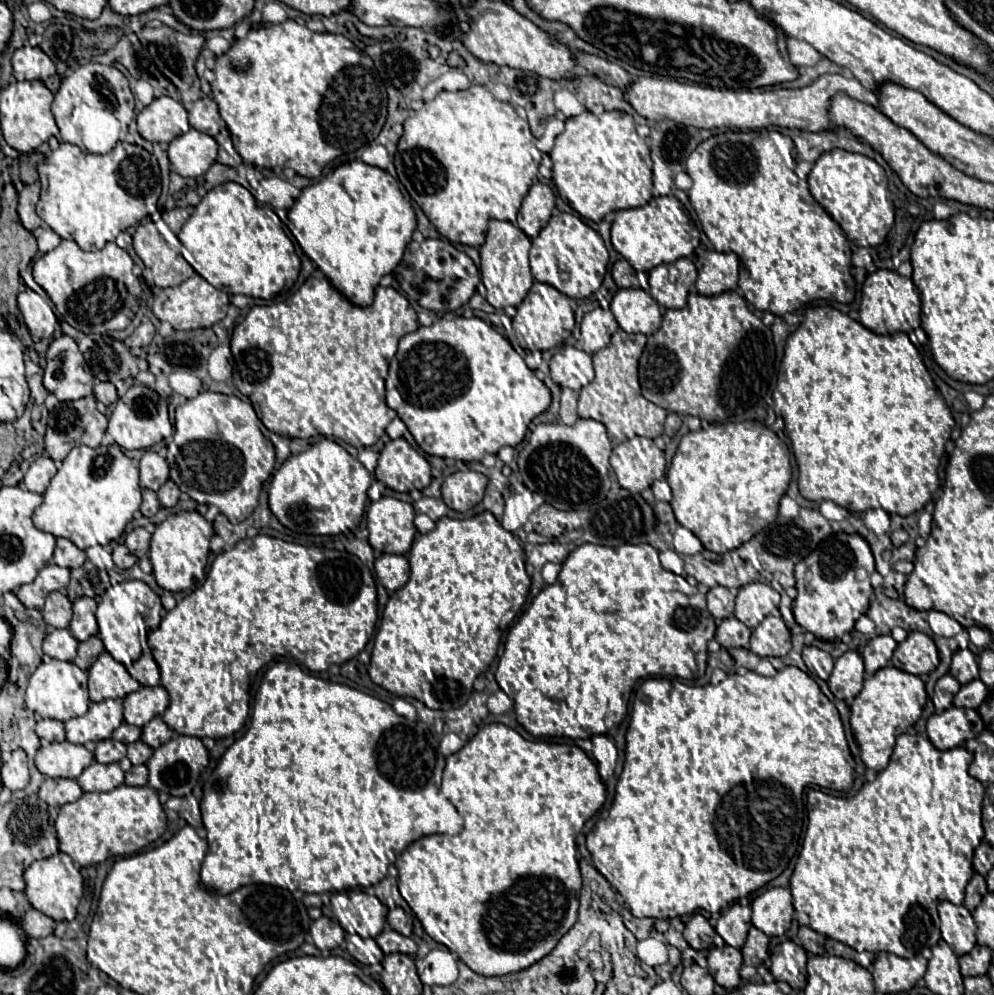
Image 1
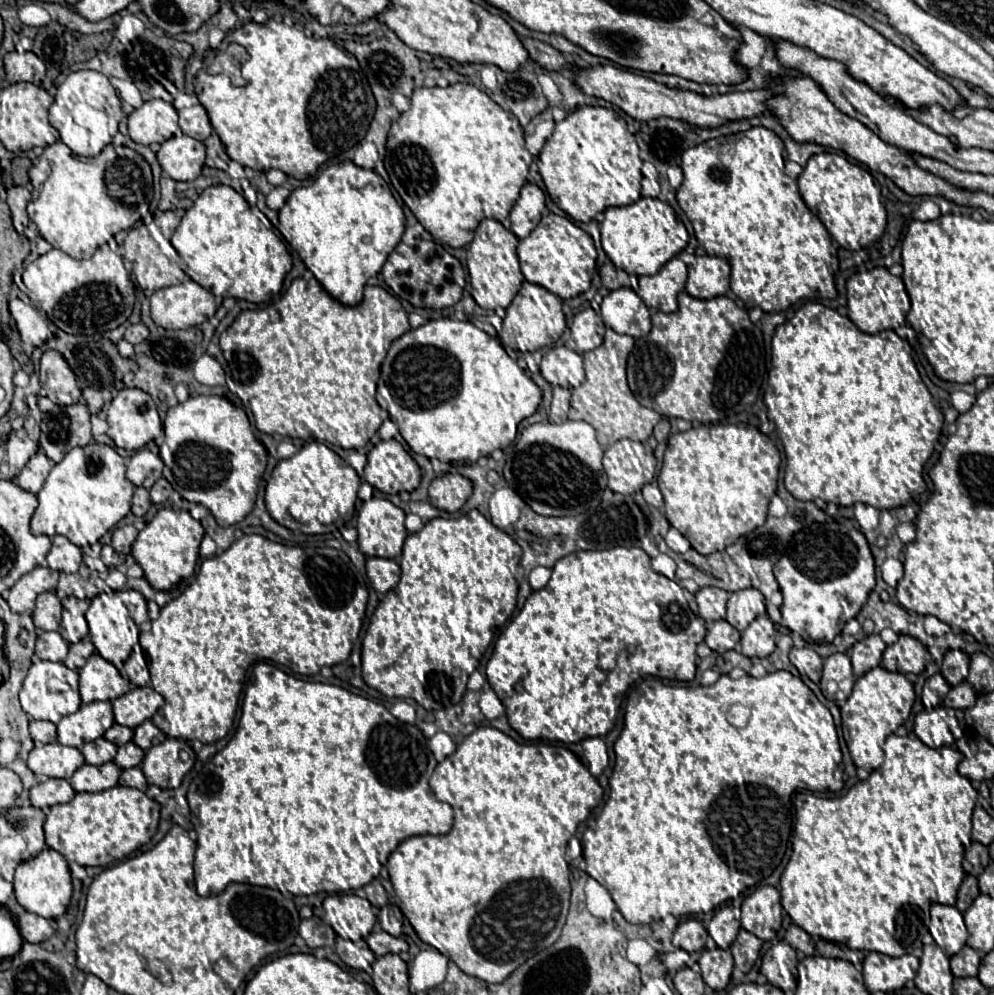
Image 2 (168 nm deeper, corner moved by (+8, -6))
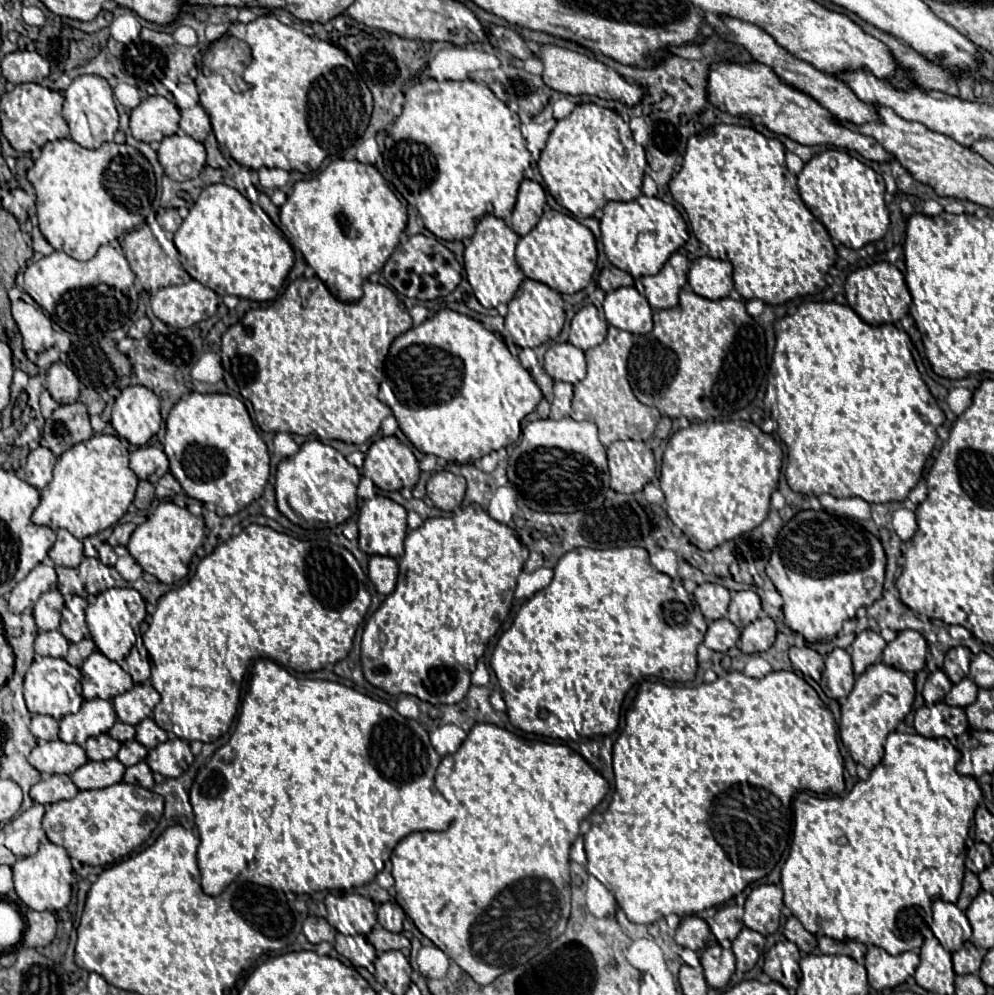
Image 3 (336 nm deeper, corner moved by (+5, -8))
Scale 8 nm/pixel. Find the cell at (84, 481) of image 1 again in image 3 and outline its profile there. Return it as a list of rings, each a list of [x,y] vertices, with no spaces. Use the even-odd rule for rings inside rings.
[[[94,435],[64,451],[54,467],[54,479],[40,491],[40,505],[32,513],[34,525],[46,525],[52,531],[68,529],[76,539],[86,539],[116,525],[130,503],[138,477],[128,467],[128,451],[114,435]]]

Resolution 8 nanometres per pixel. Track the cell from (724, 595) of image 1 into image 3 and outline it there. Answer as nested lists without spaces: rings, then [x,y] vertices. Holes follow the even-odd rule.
[[[702,583],[694,591],[694,599],[702,611],[702,615],[708,621],[716,621],[728,615],[728,603],[730,603],[730,593],[722,585],[714,583]]]

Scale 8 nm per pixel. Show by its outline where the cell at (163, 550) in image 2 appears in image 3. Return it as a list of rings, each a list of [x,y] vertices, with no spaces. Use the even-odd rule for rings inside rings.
[[[164,501],[156,507],[152,517],[146,519],[146,523],[136,527],[128,543],[128,551],[144,569],[144,573],[156,577],[160,583],[172,585],[174,581],[180,581],[188,575],[188,565],[192,561],[192,555],[204,543],[204,539],[206,533],[202,517],[194,517],[188,509]]]

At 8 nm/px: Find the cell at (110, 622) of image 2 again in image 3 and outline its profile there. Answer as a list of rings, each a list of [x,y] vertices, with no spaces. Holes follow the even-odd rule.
[[[106,589],[96,595],[96,601],[86,609],[86,623],[96,647],[108,655],[108,659],[124,665],[124,659],[132,647],[137,647],[140,655],[150,661],[139,631],[140,623],[146,619],[146,615],[146,603],[136,589]]]

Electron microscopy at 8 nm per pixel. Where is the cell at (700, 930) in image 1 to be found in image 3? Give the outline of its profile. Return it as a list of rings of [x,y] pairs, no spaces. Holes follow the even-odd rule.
[[[690,915],[690,917],[684,917],[680,927],[676,929],[676,943],[692,951],[702,951],[706,949],[710,935],[712,933],[708,923],[696,915]]]

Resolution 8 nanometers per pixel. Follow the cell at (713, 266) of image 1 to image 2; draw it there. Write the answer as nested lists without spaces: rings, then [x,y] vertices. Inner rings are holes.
[[[697,257],[693,265],[689,265],[689,277],[687,277],[687,293],[697,299],[713,299],[717,295],[729,293],[729,263],[723,257]]]

